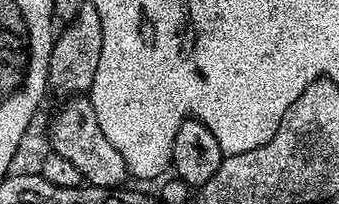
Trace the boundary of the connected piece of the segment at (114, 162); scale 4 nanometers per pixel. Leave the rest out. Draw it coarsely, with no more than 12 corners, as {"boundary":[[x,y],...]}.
{"boundary":[[70,96],[49,149],[89,185],[121,187],[126,161],[89,97]]}

